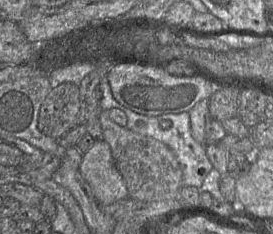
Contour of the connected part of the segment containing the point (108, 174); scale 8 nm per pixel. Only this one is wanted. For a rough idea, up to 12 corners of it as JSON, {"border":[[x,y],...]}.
{"border":[[103,139],[82,155],[79,171],[100,206],[129,197]]}

